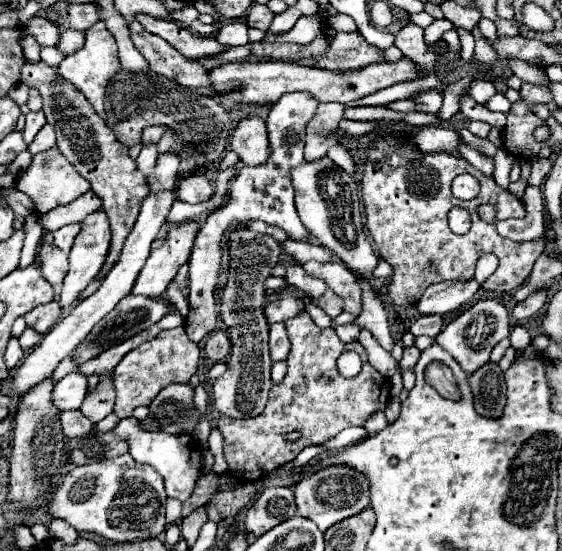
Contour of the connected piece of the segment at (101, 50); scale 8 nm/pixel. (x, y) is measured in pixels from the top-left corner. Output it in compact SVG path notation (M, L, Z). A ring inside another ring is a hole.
M99 20L97 24L93 24L87 34L85 34L85 46L81 50L77 50L75 54L67 56L61 64L59 64L59 74L69 80L71 84L75 84L83 96L91 102L91 106L95 108L95 112L103 118L105 110L103 110L103 98L105 98L105 90L109 80L121 70L119 66L119 58L117 58L117 42L111 36L111 32L107 30L105 22Z

